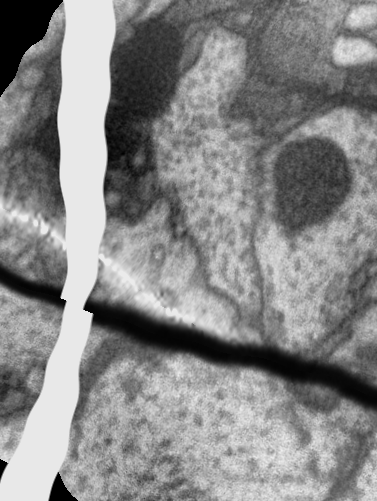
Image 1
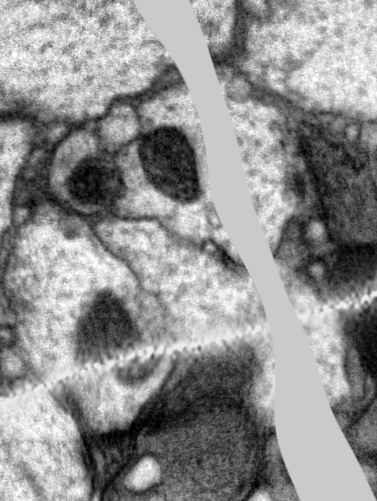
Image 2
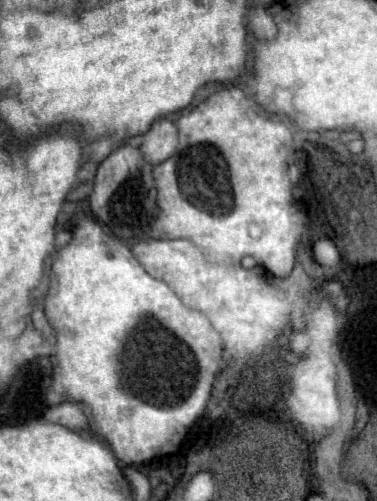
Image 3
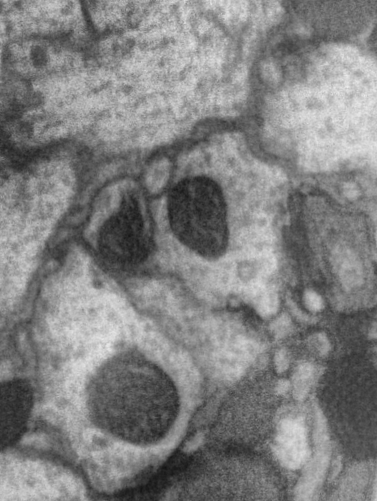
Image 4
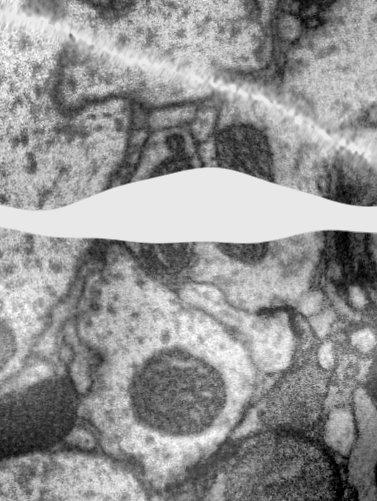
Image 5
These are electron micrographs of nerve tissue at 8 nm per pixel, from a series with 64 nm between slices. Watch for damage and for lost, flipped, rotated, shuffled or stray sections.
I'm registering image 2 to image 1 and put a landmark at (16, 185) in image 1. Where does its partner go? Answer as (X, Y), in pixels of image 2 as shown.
(371, 203)

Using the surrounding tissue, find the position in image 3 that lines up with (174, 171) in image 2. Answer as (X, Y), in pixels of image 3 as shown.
(209, 187)

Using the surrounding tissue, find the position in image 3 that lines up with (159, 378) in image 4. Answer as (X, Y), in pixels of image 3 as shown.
(178, 344)

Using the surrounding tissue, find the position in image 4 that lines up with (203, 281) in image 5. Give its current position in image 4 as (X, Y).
(161, 277)

